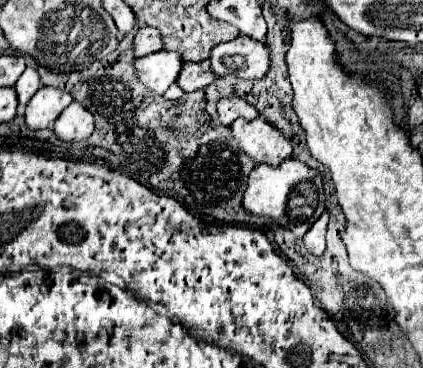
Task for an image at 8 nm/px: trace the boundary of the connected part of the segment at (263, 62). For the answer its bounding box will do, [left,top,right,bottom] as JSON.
[211,34,269,80]

